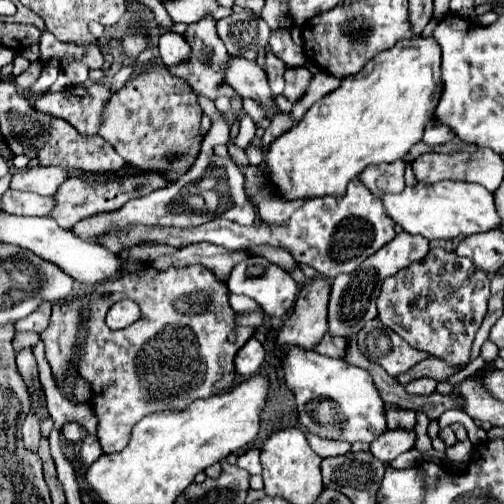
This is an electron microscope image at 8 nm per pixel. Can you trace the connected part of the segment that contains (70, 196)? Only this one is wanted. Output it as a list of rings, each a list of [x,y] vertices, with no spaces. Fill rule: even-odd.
[[[140,172],[140,174],[122,174],[122,176],[100,176],[100,174],[76,174],[72,178],[68,178],[58,194],[56,194],[56,208],[52,210],[50,218],[54,218],[62,228],[72,228],[76,222],[90,218],[94,214],[102,214],[102,212],[112,212],[112,210],[120,210],[128,200],[132,198],[140,198],[146,196],[158,188],[168,186],[170,182],[156,174],[156,172]]]

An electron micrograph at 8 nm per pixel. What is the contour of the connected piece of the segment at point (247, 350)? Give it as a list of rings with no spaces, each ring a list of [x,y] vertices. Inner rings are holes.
[[[250,338],[250,340],[238,350],[238,354],[236,354],[236,358],[234,358],[236,372],[238,372],[240,376],[246,376],[246,378],[254,376],[254,374],[260,370],[262,362],[264,362],[264,348],[262,348],[262,344],[260,344],[258,340],[254,340],[254,338]]]

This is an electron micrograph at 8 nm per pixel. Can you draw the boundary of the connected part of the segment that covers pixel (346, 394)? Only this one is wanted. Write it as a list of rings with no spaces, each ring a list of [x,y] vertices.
[[[284,346],[280,350],[280,364],[284,370],[284,382],[292,390],[296,398],[296,408],[302,426],[318,434],[322,438],[332,438],[332,440],[346,440],[350,444],[362,440],[362,442],[372,442],[378,438],[382,432],[386,432],[386,414],[384,414],[384,402],[372,382],[372,376],[342,358],[328,358],[322,354],[316,354],[314,350],[300,350],[300,346]]]

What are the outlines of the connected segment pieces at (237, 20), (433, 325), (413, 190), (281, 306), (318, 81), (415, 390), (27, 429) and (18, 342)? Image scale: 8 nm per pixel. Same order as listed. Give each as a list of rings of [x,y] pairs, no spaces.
[[[238,12],[228,18],[218,20],[218,36],[226,44],[230,56],[240,56],[248,60],[256,60],[260,48],[268,48],[270,28],[260,18],[260,14]]]
[[[434,248],[422,262],[414,262],[398,276],[382,282],[378,296],[378,318],[400,334],[412,348],[430,356],[466,366],[472,340],[486,316],[490,298],[490,276],[478,270],[470,258]]]
[[[442,180],[434,186],[418,182],[416,186],[406,186],[402,194],[384,194],[382,202],[388,216],[408,234],[418,234],[428,240],[452,240],[456,236],[472,236],[478,232],[494,230],[502,224],[494,206],[494,194],[488,192],[484,186],[470,182]]]
[[[252,256],[252,258],[240,262],[232,270],[226,286],[232,294],[244,294],[244,296],[252,298],[268,316],[274,316],[274,318],[282,318],[292,308],[296,294],[298,294],[298,284],[292,280],[292,276],[288,272],[284,272],[280,266],[268,262],[264,256]]]
[[[326,72],[316,74],[316,76],[312,78],[310,88],[308,88],[308,92],[304,94],[304,98],[294,104],[294,110],[290,112],[290,116],[294,116],[294,120],[300,120],[300,118],[304,116],[304,112],[306,112],[312,104],[320,102],[320,98],[324,98],[326,94],[330,94],[330,92],[336,90],[338,86],[340,86],[340,80],[338,80],[338,78],[332,78],[332,76],[326,74]]]
[[[418,378],[418,380],[412,380],[410,384],[406,384],[406,392],[408,394],[432,394],[436,390],[436,380],[432,378]]]
[[[30,412],[24,420],[22,426],[22,436],[24,436],[24,444],[28,450],[36,452],[38,450],[38,440],[40,440],[40,426],[38,426],[38,418]]]
[[[16,332],[14,338],[14,350],[24,350],[24,348],[34,348],[38,344],[40,336],[36,332]]]

